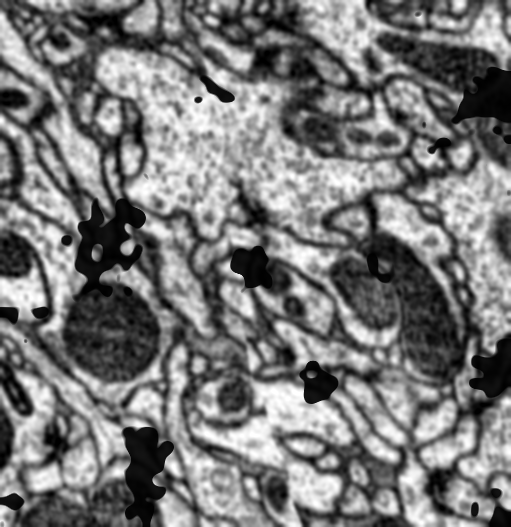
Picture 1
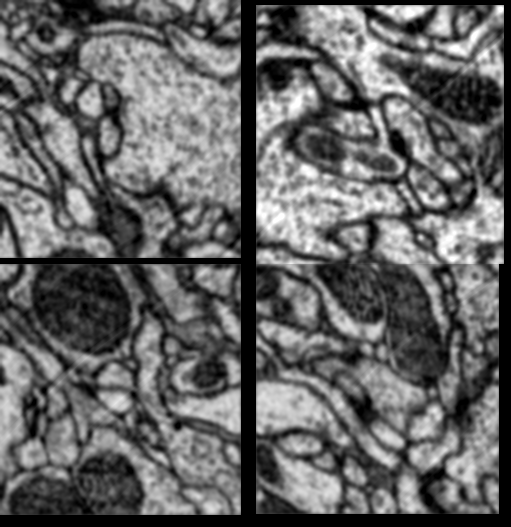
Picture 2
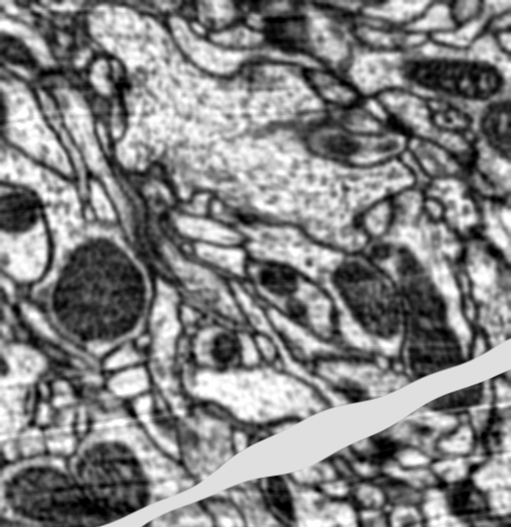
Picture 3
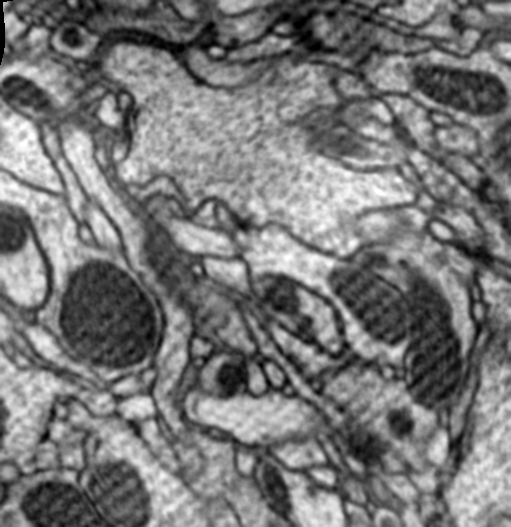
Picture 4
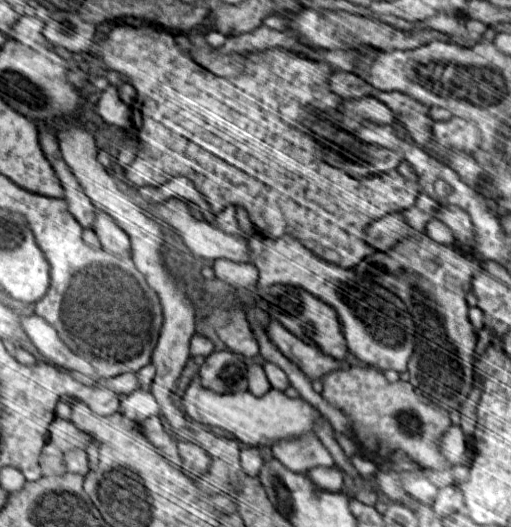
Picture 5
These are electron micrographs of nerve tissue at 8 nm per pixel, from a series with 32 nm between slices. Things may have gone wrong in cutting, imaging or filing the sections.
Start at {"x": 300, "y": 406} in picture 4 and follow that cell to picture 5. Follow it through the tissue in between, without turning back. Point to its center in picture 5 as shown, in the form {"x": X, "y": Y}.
{"x": 260, "y": 422}

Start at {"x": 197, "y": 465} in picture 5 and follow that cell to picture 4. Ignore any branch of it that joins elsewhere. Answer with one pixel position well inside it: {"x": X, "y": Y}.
{"x": 190, "y": 459}

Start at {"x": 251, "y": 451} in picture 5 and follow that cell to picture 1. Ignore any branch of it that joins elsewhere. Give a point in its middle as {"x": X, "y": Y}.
{"x": 250, "y": 483}

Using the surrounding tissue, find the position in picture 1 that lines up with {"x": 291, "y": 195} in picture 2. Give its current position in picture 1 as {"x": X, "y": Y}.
{"x": 295, "y": 177}

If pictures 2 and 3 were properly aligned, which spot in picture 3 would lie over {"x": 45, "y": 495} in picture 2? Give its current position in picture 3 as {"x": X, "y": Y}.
{"x": 39, "y": 482}

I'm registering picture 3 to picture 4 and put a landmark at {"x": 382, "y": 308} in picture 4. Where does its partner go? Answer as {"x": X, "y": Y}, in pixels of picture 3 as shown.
{"x": 377, "y": 304}

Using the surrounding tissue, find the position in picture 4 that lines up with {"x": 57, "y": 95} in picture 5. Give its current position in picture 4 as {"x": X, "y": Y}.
{"x": 62, "y": 100}

